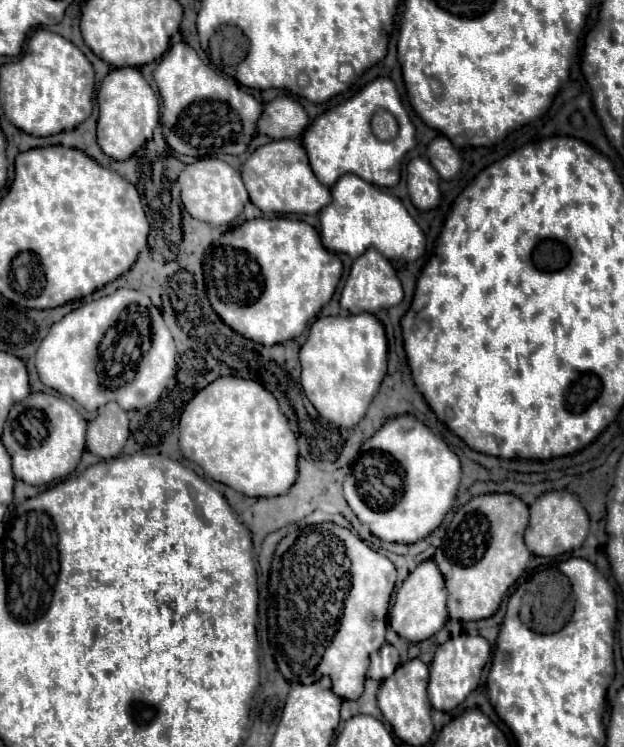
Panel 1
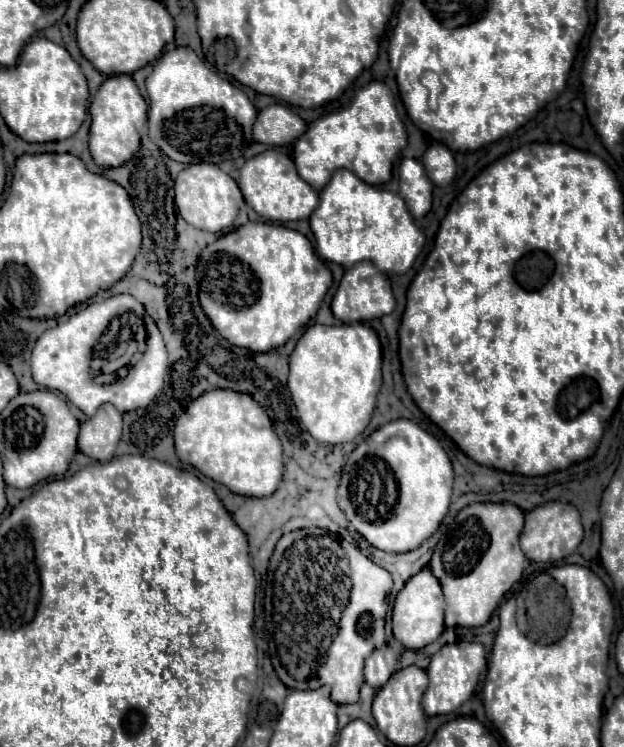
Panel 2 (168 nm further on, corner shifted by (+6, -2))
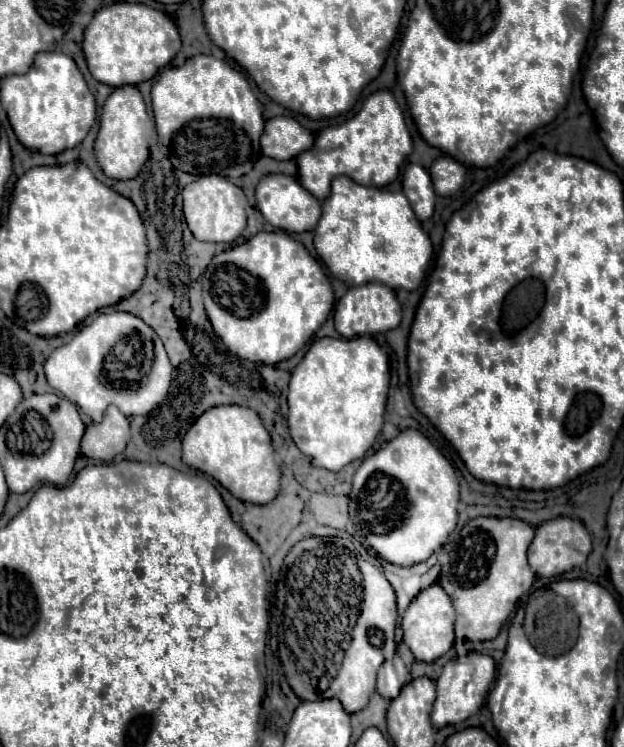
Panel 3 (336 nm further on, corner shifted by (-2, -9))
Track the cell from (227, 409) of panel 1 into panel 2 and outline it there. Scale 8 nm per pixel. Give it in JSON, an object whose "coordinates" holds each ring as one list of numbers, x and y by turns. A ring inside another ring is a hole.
{"coordinates":[[213,388,195,398,189,408,179,416,175,424,175,450,181,462,191,464,207,478,227,486,231,492,241,496,253,496,263,498,277,490,281,476,283,476,283,450,281,440,273,430,273,424,265,410,259,406,259,402,253,400,253,396,245,392,235,392,229,388]]}

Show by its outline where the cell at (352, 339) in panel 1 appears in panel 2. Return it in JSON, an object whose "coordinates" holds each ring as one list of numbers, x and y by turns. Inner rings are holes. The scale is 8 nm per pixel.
{"coordinates":[[355,322,355,324,323,326,315,323,299,338,289,360,291,360,289,362,291,398,303,426,309,430,313,438,317,438,323,444,341,444,341,442,351,442,367,428,371,420,371,412,377,402,377,392,381,388,381,344,369,324]]}

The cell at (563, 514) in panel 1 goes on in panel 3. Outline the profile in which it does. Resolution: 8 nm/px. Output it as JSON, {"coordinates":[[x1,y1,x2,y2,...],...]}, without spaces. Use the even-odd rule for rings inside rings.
{"coordinates":[[557,517,553,521,545,521,535,529,535,539,533,545,529,547,529,565,539,577,555,577,565,571,571,571,577,565,583,565,589,553,591,553,591,537,585,525,579,519]]}

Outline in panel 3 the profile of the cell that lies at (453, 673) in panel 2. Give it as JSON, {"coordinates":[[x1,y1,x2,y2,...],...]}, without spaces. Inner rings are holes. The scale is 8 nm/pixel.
{"coordinates":[[469,653,465,657,457,657,449,661,443,667,441,677,437,679,437,699,431,711,431,721,435,727,445,727,445,725,455,725,477,713,483,705,485,695,489,693,489,687,495,679,495,663,489,655,481,653]]}

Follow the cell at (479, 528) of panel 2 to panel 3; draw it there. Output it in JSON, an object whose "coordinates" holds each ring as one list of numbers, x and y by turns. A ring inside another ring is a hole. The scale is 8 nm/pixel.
{"coordinates":[[477,517,471,519,461,529,461,543,451,553,449,563,443,565,439,585,451,597,457,621,455,621,455,635,469,641,489,641,495,639,501,625,509,619,515,603,531,589,535,581,535,573,529,569,527,563,527,549,533,541,533,527,521,519,497,519,497,517]]}

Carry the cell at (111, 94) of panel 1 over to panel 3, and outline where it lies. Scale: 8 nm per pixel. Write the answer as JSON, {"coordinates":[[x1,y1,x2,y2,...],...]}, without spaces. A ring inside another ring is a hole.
{"coordinates":[[133,85,117,87,107,97,103,105,103,113,101,113,99,135,95,139,95,157,107,177,113,177,117,181,133,179,141,171,143,163,149,157,149,145,145,137,145,129,149,129,149,123,151,119,147,115,145,101,137,87]]}

